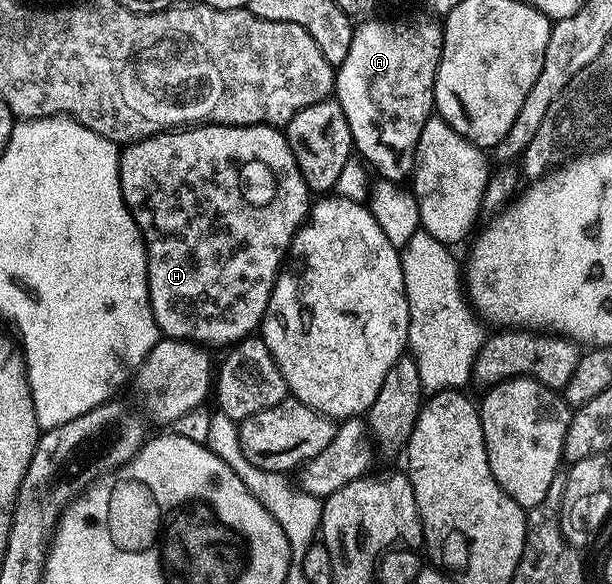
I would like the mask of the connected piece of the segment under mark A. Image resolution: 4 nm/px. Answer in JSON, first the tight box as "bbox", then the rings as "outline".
{"bbox":[335,19,443,183],"outline":[[[377,19],[362,22],[353,30],[347,59],[335,69],[335,100],[343,107],[343,115],[347,115],[354,150],[373,169],[377,168],[384,180],[401,183],[414,172],[420,132],[435,109],[433,88],[441,58],[443,29],[429,21],[422,25],[392,25],[389,21],[373,20]]]}

